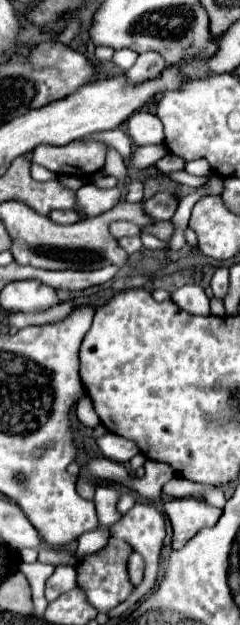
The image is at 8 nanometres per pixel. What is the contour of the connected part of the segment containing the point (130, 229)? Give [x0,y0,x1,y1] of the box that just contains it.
[109,222,141,240]

